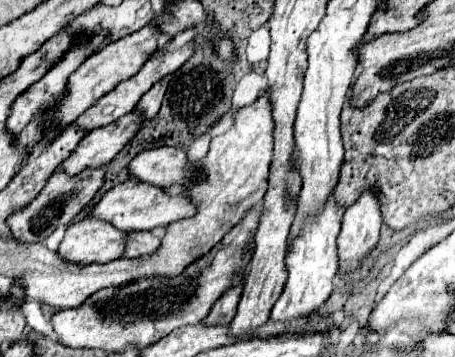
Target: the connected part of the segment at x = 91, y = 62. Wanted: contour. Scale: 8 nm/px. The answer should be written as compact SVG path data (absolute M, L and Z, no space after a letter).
M152 20L150 24L146 24L144 28L140 28L138 32L132 32L130 36L124 36L122 40L116 40L114 44L106 44L104 48L100 48L98 52L94 52L70 78L68 78L68 94L64 96L64 100L58 104L56 108L56 118L62 124L70 124L74 122L76 116L80 116L86 108L90 108L98 96L104 96L106 92L110 92L116 84L120 84L122 80L134 76L146 60L152 58L152 54L158 50L158 36L162 32L156 26L156 20Z

